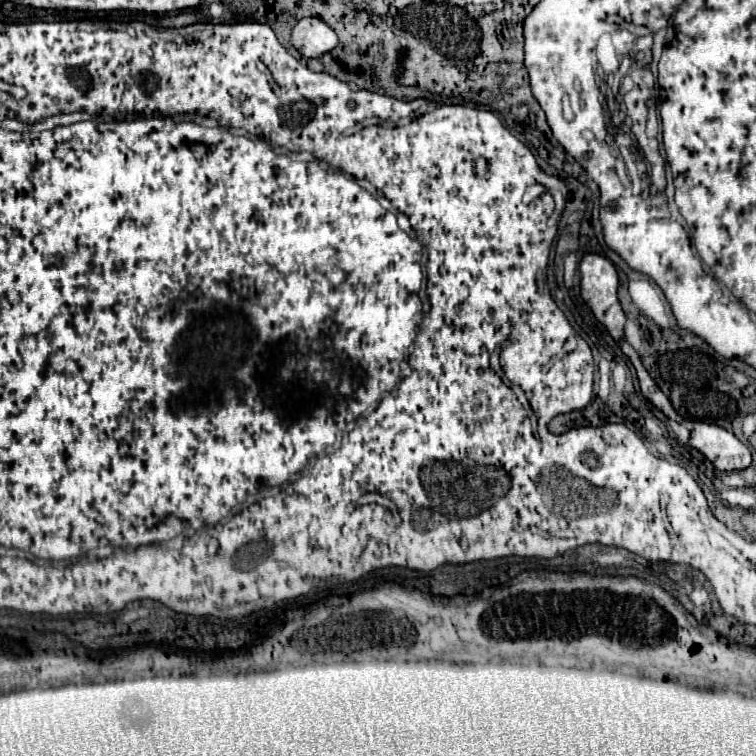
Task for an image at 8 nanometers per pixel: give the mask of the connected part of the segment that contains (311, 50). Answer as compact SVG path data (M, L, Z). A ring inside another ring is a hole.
M302 18L292 30L292 44L306 58L320 58L338 44L338 36L320 18Z

